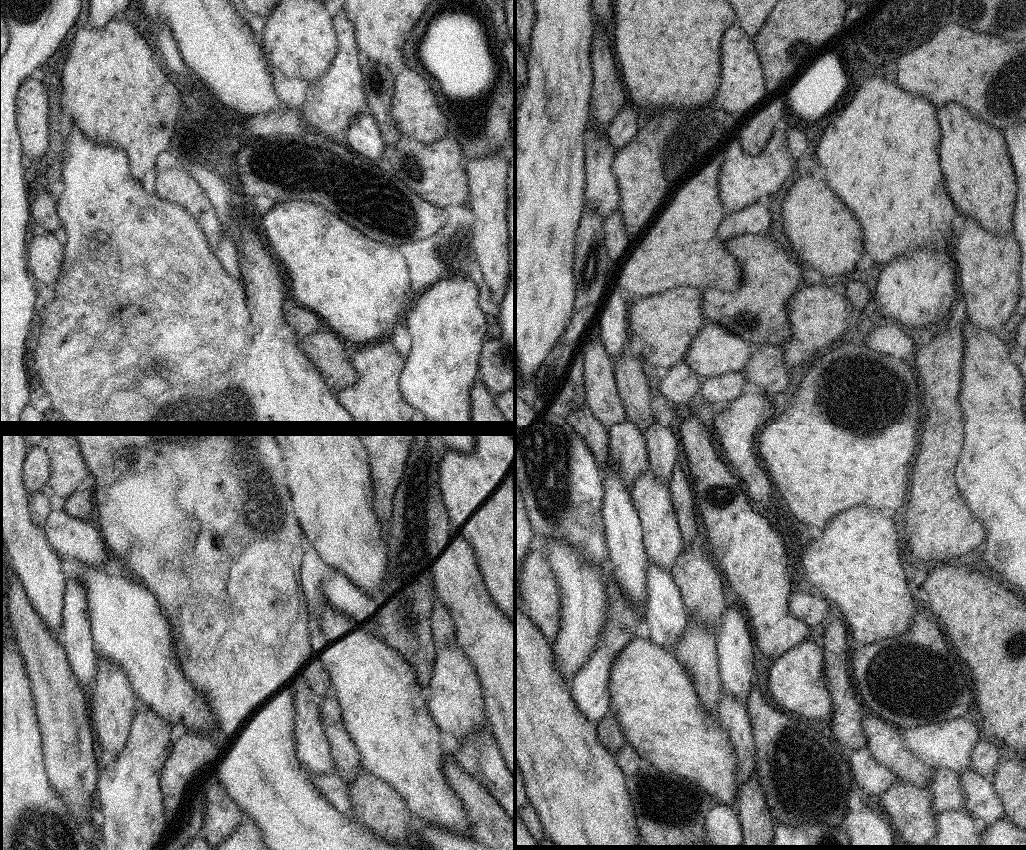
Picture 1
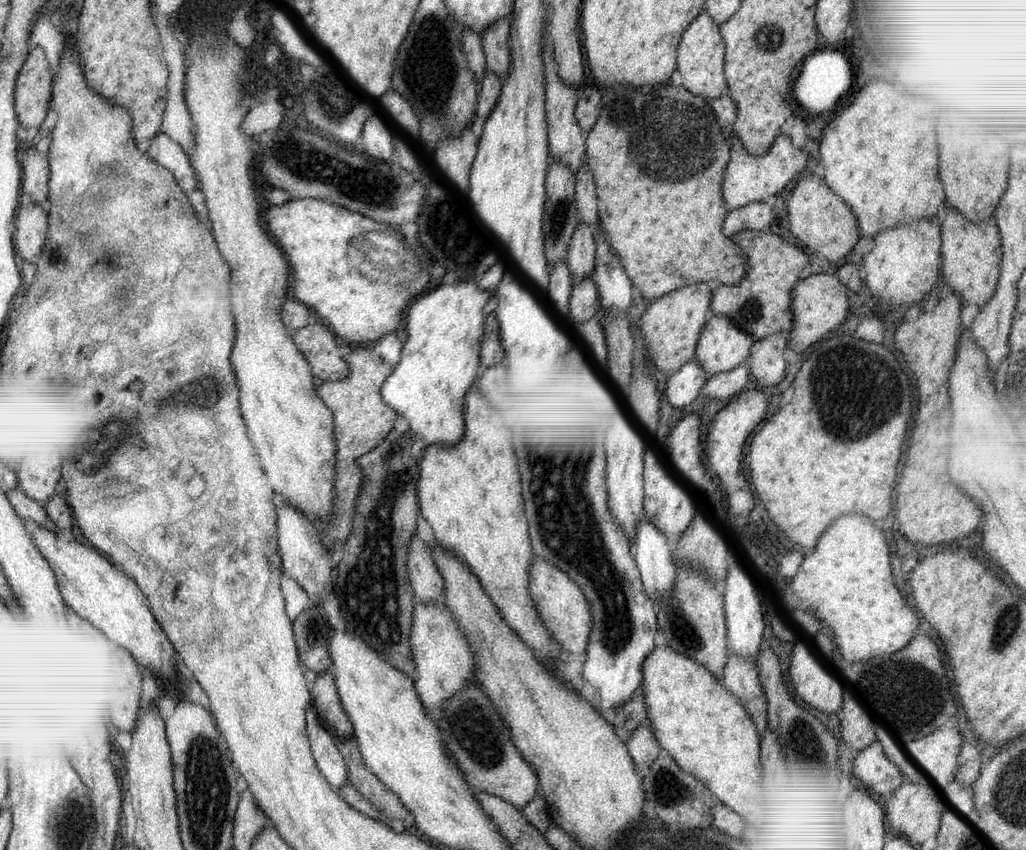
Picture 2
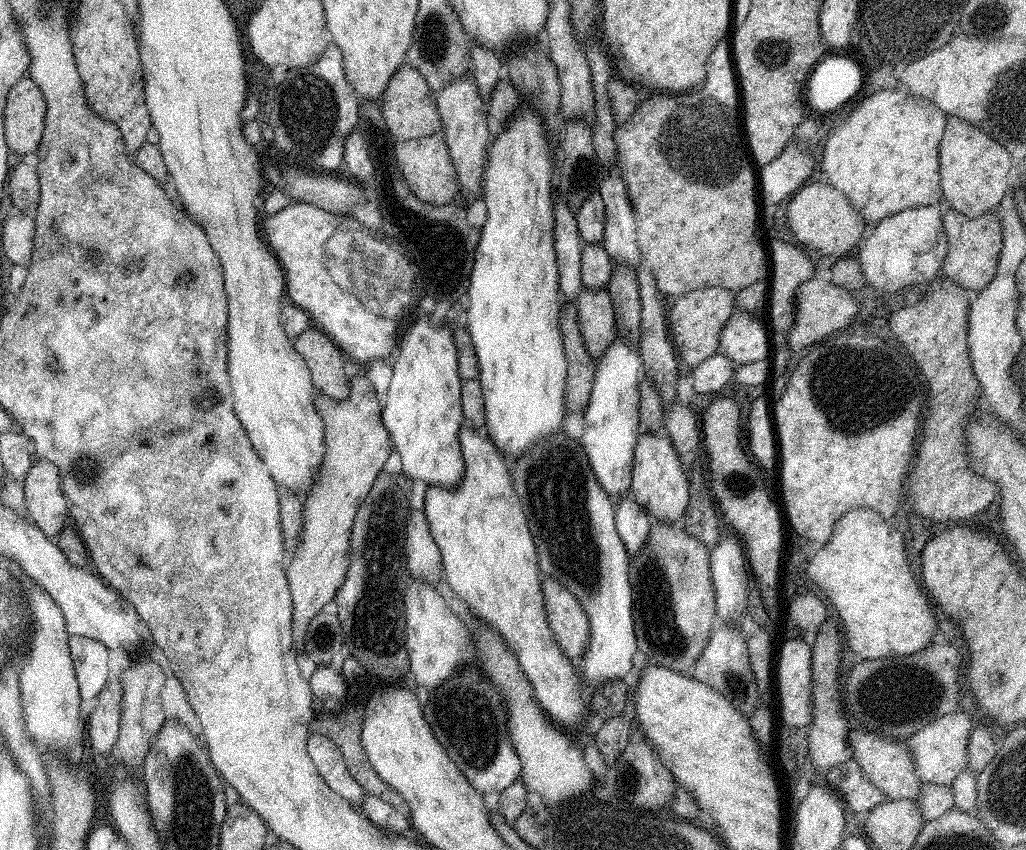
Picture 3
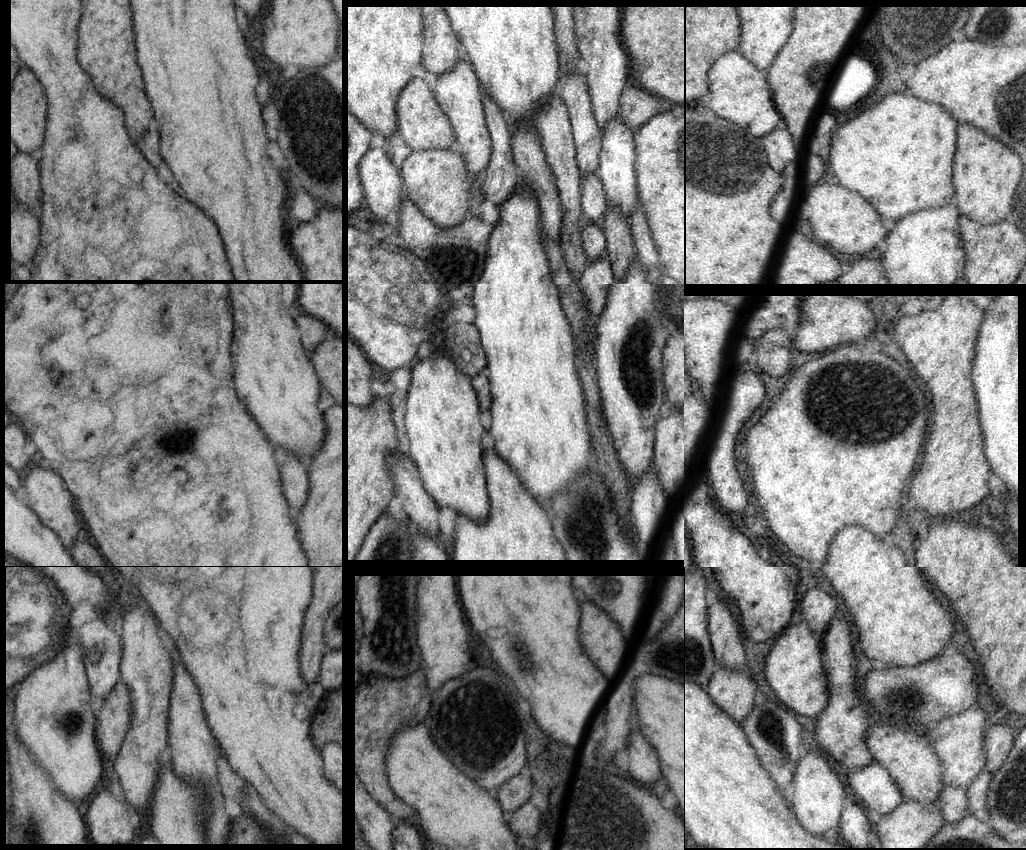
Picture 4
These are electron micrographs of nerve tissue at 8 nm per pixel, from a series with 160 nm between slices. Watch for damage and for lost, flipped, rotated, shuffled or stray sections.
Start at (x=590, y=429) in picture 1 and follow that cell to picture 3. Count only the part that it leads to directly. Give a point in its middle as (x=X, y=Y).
(x=581, y=375)

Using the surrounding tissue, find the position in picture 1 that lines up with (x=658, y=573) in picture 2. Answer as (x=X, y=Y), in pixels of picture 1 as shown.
(x=650, y=575)

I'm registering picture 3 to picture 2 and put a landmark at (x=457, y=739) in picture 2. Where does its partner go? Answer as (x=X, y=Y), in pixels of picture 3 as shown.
(x=456, y=738)

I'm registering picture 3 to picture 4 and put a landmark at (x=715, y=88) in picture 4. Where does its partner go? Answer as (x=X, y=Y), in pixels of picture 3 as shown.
(x=712, y=72)

